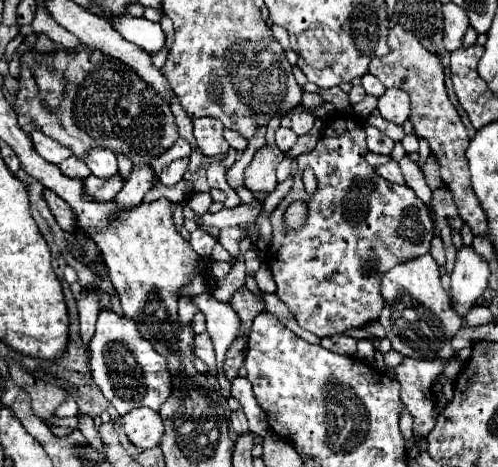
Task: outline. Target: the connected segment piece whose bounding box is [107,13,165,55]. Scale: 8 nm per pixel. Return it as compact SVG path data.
M123 13L123 15L107 15L107 19L125 39L149 51L149 55L159 51L165 43L165 33L161 25L147 21L145 17L133 17L129 13Z

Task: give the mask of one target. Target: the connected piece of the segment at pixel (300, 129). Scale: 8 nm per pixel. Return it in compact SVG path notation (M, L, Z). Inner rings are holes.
M301 105L299 107L295 107L293 109L293 113L291 113L291 129L301 137L301 135L307 135L309 133L309 129L313 127L313 121L315 121L315 117L311 115L311 113L307 113L307 111L303 111L301 109Z

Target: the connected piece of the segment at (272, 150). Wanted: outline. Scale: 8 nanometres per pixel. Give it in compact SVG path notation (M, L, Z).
M273 143L273 145L263 145L253 161L247 165L243 173L245 187L249 191L257 193L271 193L277 187L277 177L275 177L275 167L283 161L283 151Z

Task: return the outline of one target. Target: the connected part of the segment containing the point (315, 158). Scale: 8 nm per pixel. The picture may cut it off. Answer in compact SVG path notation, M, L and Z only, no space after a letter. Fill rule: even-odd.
M333 115L323 129L313 151L297 157L299 171L295 183L287 197L269 215L273 225L273 241L267 249L267 265L273 271L277 283L277 297L295 315L301 329L315 333L317 337L339 335L349 329L361 329L379 319L383 299L381 299L381 279L383 275L405 261L417 259L429 253L431 239L435 235L435 225L427 205L415 195L407 185L389 183L381 179L373 167L365 161L365 129L361 117L341 117ZM311 167L317 177L317 191L307 193L303 187L303 169ZM293 201L303 201L307 205L307 221L301 229L289 229L285 225L285 211ZM375 261L375 269L369 271L367 265Z

